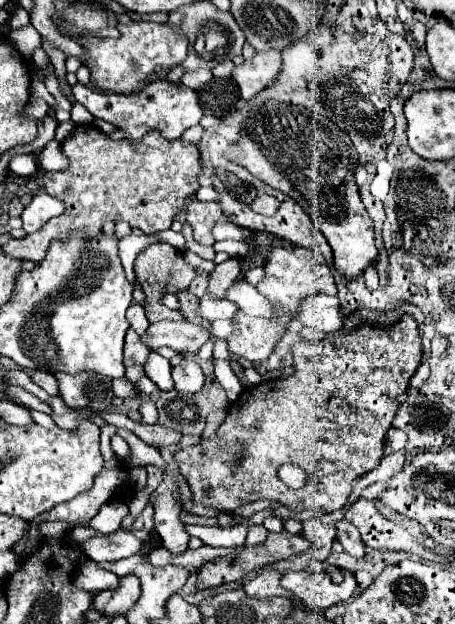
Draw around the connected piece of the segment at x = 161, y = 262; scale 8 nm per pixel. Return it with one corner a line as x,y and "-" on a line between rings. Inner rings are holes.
156,243
150,245
146,251
142,251
136,261
134,261
134,273
136,273
136,281
140,283
142,291
144,291
144,303
142,307
146,309
148,321
160,321
160,319
182,319
179,310
172,310
162,305
162,297
166,293
180,293
184,289
190,287
192,279
196,277
196,271
184,261
184,255
174,249
168,243

